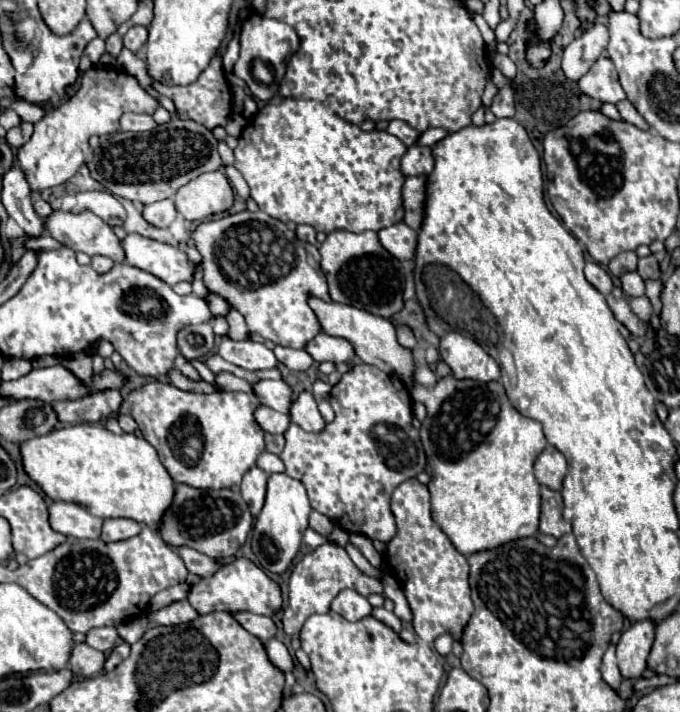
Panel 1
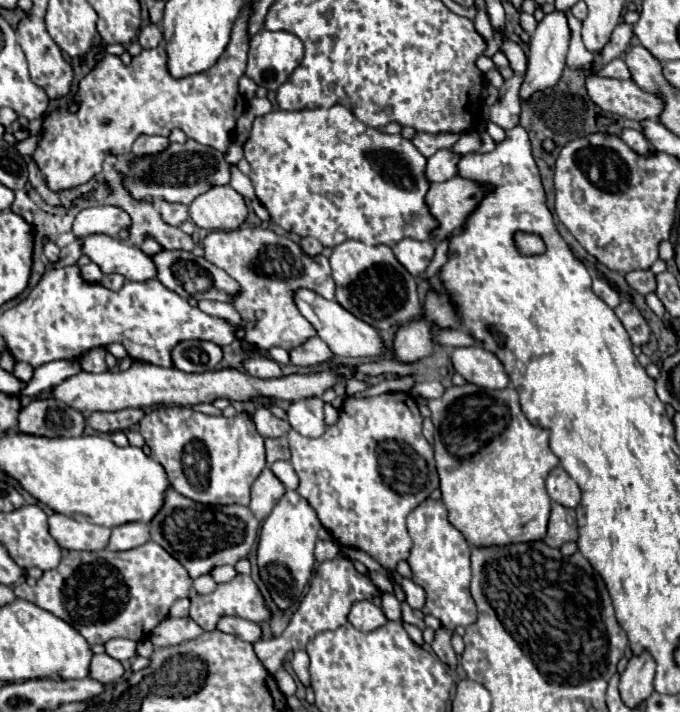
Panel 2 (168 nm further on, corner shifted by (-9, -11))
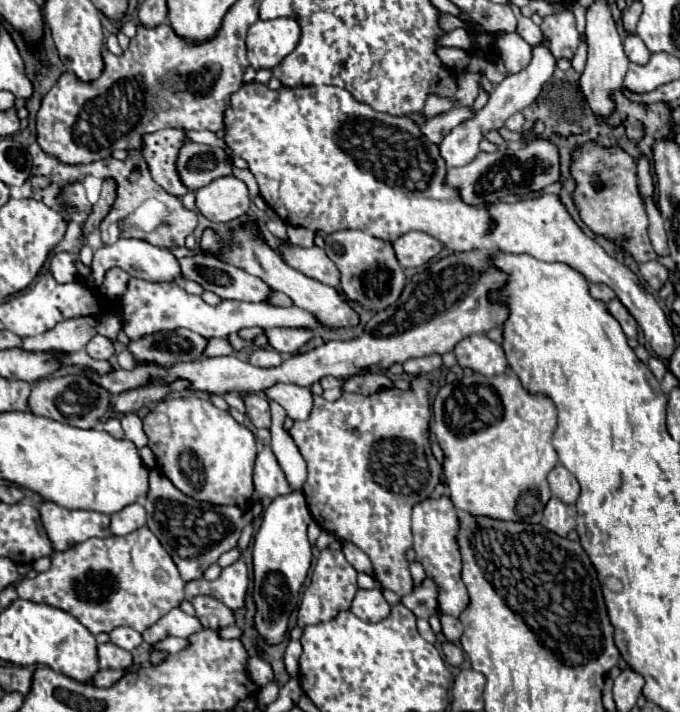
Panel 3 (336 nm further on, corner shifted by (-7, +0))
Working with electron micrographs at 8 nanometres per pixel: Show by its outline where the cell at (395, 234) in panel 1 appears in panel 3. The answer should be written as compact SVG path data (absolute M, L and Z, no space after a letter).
M410 231L392 245L402 267L420 267L442 251L442 243L422 231Z

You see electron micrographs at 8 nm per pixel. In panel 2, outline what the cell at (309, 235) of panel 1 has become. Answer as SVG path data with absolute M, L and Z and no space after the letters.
M302 238L300 240L300 248L308 254L308 256L318 256L322 252L322 244L316 238Z

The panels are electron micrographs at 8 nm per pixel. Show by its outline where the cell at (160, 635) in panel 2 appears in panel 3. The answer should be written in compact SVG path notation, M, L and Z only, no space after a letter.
M178 607L172 609L170 613L166 613L162 619L158 619L152 627L148 627L142 637L146 643L156 643L168 635L174 635L174 637L188 637L196 631L202 629L202 623L196 619L196 617L190 617L186 615L184 611L180 611Z

